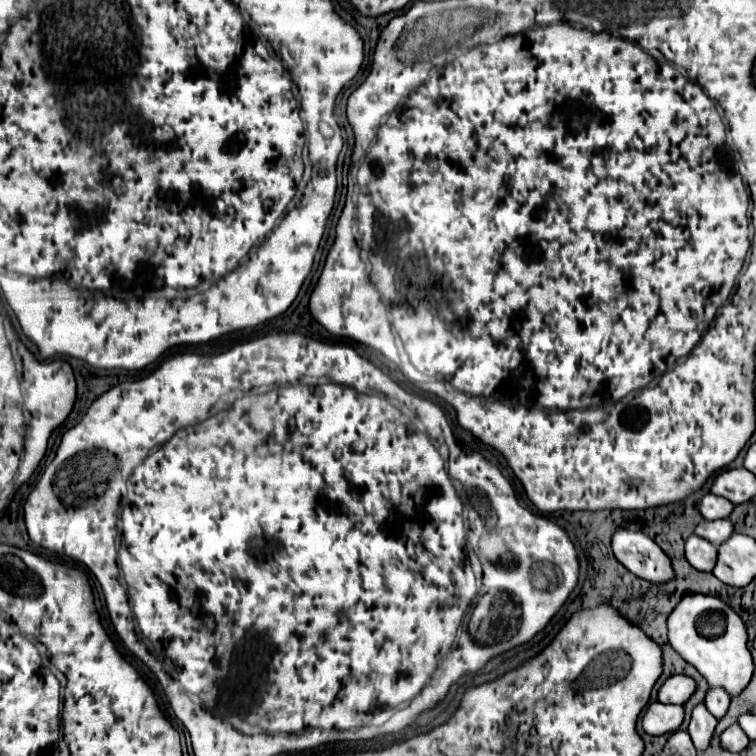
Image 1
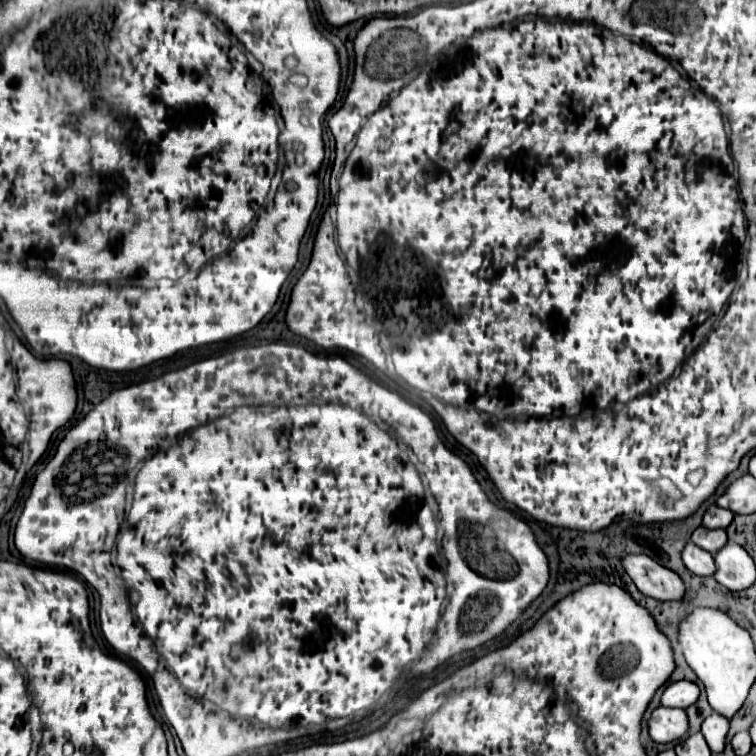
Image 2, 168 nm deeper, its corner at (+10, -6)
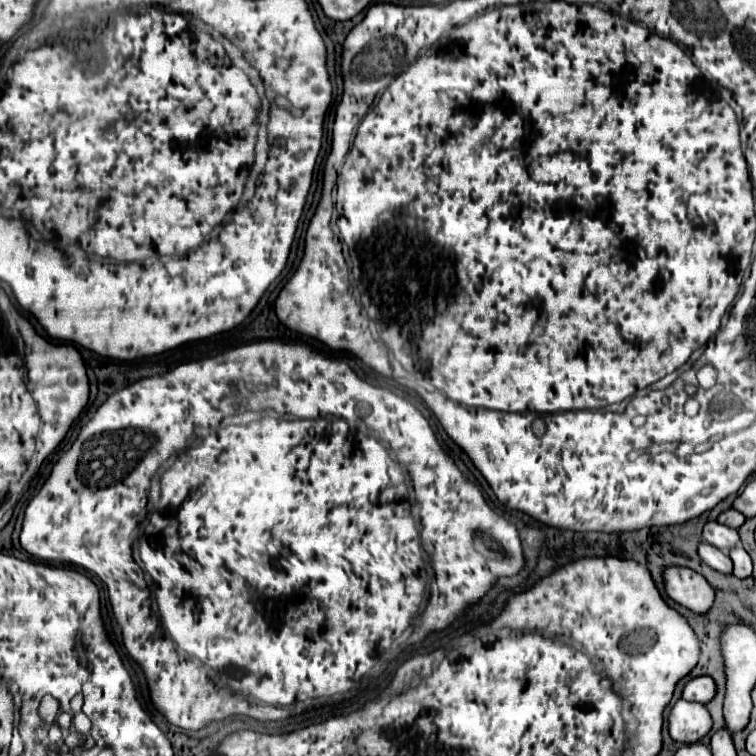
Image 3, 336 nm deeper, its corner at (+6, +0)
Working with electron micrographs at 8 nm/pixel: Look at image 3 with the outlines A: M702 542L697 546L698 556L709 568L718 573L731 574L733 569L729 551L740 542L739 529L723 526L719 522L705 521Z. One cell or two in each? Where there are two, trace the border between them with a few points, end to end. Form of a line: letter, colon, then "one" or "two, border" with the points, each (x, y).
A: two, border (703, 541), (716, 547), (728, 553)

